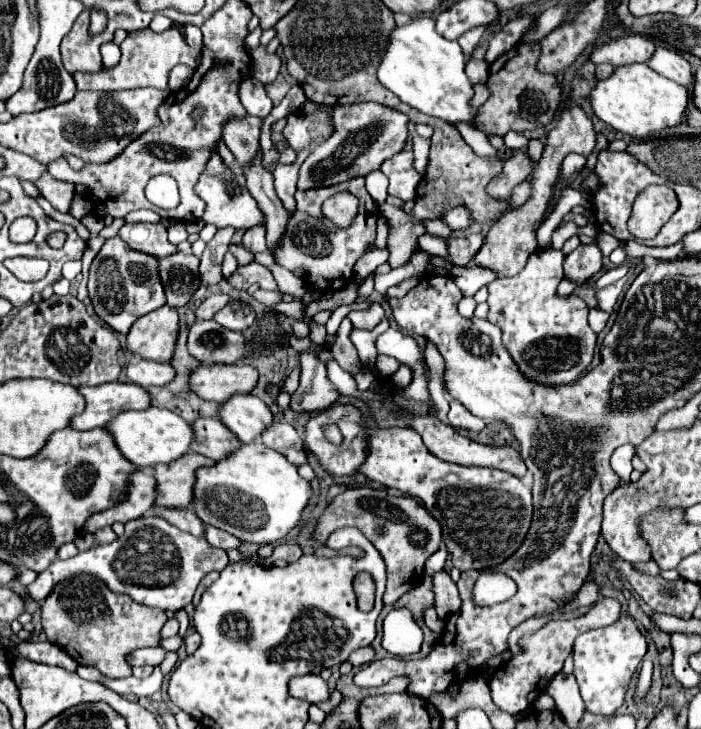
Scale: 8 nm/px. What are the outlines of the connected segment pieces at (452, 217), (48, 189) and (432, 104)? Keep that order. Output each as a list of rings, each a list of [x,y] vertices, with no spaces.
[[[453,208],[453,210],[449,210],[449,214],[443,214],[443,222],[451,228],[451,232],[467,230],[473,224],[471,214],[469,214],[467,208]]]
[[[47,174],[47,176],[43,176],[43,180],[39,180],[37,188],[41,190],[43,198],[51,202],[53,208],[57,208],[63,214],[69,214],[73,194],[75,194],[75,184],[73,182],[61,182],[61,180],[55,180],[53,176]]]
[[[427,16],[413,18],[411,24],[395,28],[391,34],[387,52],[381,60],[377,76],[385,88],[401,98],[401,102],[411,108],[445,120],[455,126],[465,122],[475,128],[477,108],[471,106],[473,84],[465,76],[465,56],[457,44],[457,40],[445,40],[435,30],[435,20]]]

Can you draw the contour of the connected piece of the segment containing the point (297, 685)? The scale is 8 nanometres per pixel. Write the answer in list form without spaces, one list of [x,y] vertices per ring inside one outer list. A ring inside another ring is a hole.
[[[307,674],[307,676],[297,676],[295,680],[291,680],[289,684],[289,692],[295,698],[307,700],[309,704],[319,704],[319,702],[327,702],[331,696],[331,690],[327,686],[327,682],[317,676],[317,674]]]

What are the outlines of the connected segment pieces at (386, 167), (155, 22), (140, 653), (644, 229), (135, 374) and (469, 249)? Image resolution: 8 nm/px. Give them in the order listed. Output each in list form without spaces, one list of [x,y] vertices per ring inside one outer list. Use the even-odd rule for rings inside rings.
[[[399,152],[385,160],[381,172],[389,178],[389,194],[399,196],[403,202],[415,198],[415,188],[421,176],[413,168],[413,152]]]
[[[155,14],[155,18],[153,18],[151,24],[149,24],[149,28],[155,30],[155,32],[163,32],[163,30],[167,30],[167,28],[171,28],[171,26],[173,26],[173,20],[169,20],[169,18],[163,16],[163,14]]]
[[[141,648],[141,650],[131,652],[131,656],[127,660],[131,666],[143,666],[143,664],[159,666],[161,660],[165,658],[165,654],[167,654],[165,648]]]
[[[669,188],[645,190],[637,196],[629,218],[629,232],[635,238],[655,238],[673,216],[673,192]]]
[[[133,360],[127,364],[127,378],[143,386],[165,386],[175,380],[175,368],[153,360]]]
[[[471,234],[471,236],[451,236],[447,238],[449,244],[449,252],[451,256],[447,258],[447,262],[455,264],[455,266],[467,266],[475,254],[479,252],[479,248],[483,246],[485,234]]]

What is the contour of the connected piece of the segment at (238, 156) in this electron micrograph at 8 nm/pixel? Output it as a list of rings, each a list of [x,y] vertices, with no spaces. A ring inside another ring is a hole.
[[[247,116],[247,120],[231,120],[231,124],[223,128],[223,140],[241,168],[249,166],[257,156],[261,126],[263,122],[259,118]]]

